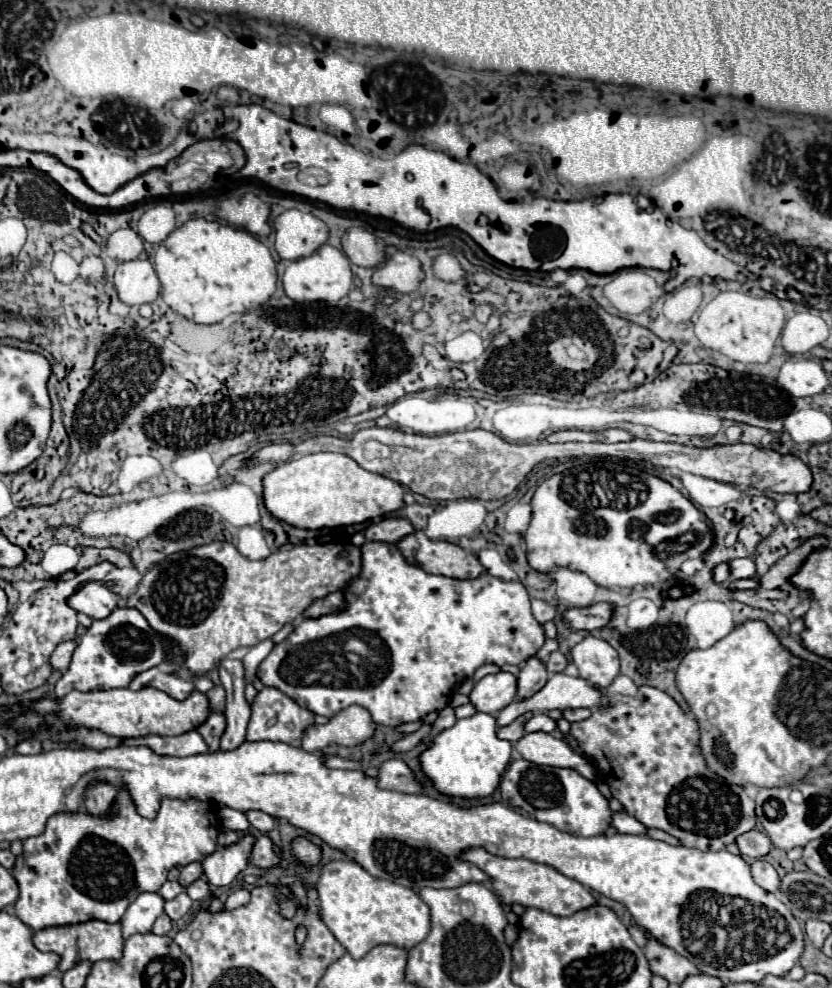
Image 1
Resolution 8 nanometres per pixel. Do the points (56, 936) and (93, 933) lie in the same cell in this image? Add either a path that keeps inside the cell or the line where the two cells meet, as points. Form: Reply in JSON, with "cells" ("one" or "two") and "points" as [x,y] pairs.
{"cells":"one","points":[[92,931]]}

